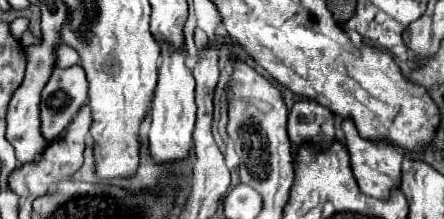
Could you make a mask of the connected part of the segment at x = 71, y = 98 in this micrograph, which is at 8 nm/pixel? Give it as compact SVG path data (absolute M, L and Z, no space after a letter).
M79 64L55 68L41 94L41 132L45 140L55 140L77 110L87 102L87 78Z

